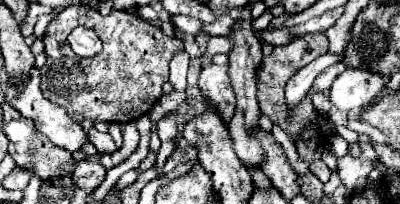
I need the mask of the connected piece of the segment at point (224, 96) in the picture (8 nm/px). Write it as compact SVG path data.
M216 63L206 65L200 73L198 87L206 95L206 99L216 105L216 113L222 117L222 121L228 123L236 109L234 89L228 79L228 67Z

